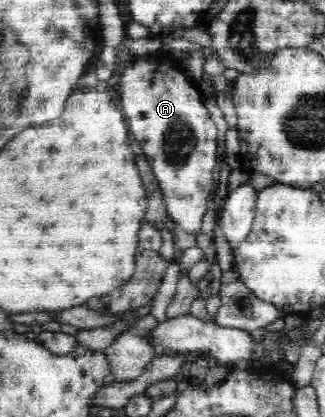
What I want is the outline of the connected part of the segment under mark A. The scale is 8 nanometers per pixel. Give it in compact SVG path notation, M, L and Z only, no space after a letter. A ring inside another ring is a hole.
M136 55L138 60L130 68L124 70L118 89L122 95L124 114L128 114L128 127L131 128L134 140L140 144L142 154L148 158L152 172L161 188L162 199L166 205L166 213L172 218L176 227L186 234L199 234L202 220L208 210L208 198L214 191L212 188L212 170L218 152L216 151L216 124L210 120L210 114L204 106L207 90L194 88L186 80L186 76L166 62L156 62L156 56Z

